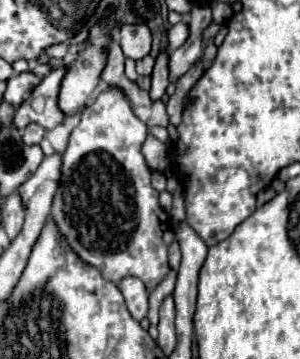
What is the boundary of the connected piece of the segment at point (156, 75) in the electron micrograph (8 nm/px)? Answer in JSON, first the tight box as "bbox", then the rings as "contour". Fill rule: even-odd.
{"bbox":[150,50,170,100],"contour":[[[166,50],[160,52],[158,58],[156,58],[154,72],[152,72],[152,88],[150,88],[150,96],[152,96],[152,100],[160,100],[162,94],[166,92],[166,86],[170,84],[170,80],[168,80],[170,70],[168,70],[168,66],[166,66],[168,58],[170,58],[170,54],[168,54]]]}

